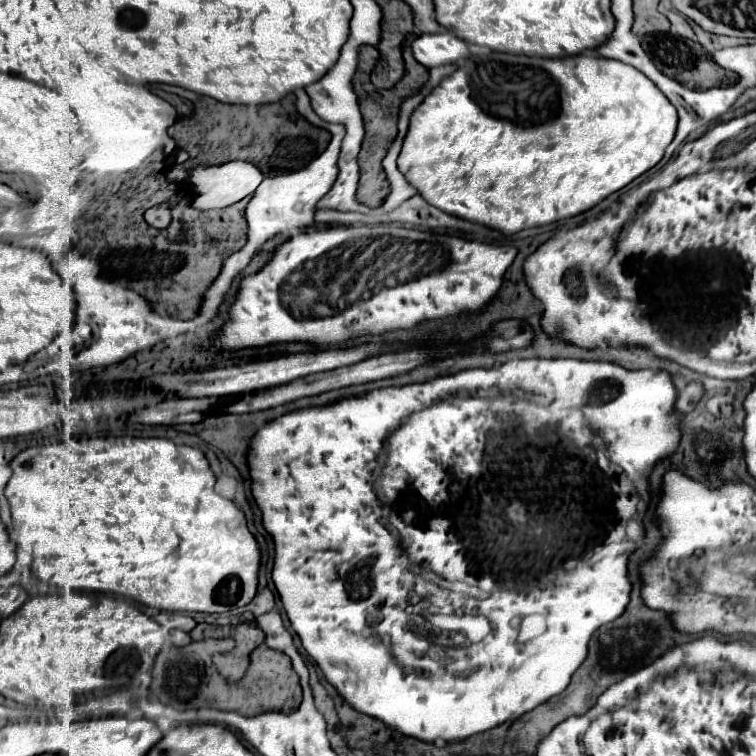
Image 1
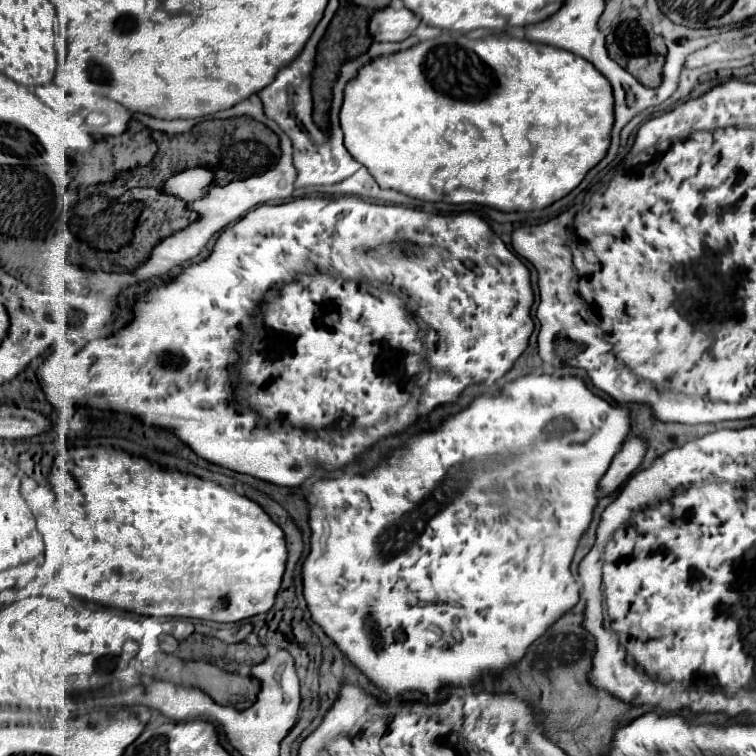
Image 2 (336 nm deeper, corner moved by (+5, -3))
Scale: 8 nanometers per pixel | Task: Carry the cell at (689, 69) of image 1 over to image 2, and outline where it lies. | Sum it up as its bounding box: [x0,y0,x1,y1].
[608,13,666,87]

